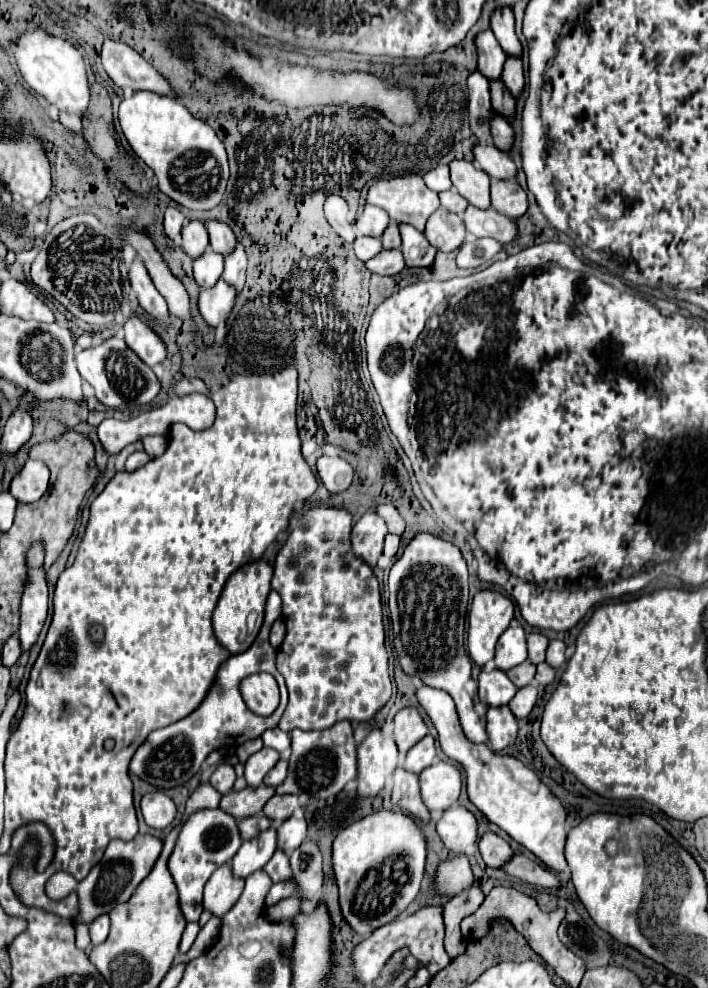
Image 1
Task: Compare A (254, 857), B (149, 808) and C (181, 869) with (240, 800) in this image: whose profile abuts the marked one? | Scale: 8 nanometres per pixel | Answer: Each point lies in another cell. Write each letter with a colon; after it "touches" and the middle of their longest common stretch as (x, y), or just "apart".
A: apart
B: apart
C: touches (227, 813)

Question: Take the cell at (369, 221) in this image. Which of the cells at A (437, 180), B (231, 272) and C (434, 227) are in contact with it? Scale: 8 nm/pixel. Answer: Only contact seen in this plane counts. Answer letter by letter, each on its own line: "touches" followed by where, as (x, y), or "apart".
A: apart
B: apart
C: apart

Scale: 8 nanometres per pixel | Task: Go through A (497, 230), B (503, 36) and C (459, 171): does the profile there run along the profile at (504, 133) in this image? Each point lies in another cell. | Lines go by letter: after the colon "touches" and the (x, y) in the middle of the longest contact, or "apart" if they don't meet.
A: apart
B: apart
C: apart

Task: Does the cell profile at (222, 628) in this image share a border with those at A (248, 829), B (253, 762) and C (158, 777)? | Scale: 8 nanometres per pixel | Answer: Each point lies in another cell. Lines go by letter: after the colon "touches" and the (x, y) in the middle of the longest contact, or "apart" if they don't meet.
A: apart
B: apart
C: touches (260, 626)

